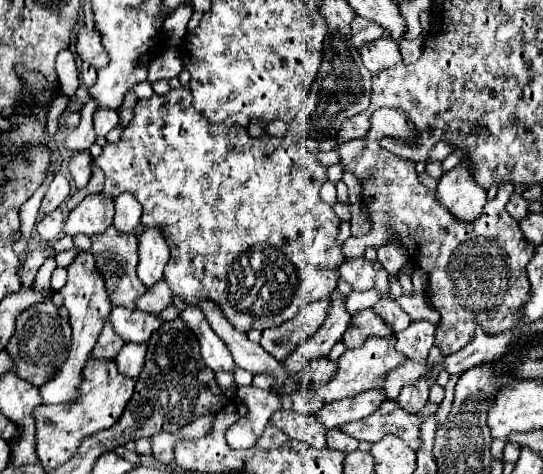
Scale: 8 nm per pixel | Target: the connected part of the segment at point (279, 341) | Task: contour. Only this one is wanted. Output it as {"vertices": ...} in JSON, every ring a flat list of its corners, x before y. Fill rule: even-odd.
{"vertices":[[330,299,310,303,298,311,296,317,288,319,276,329,266,329,262,332,260,345,274,355,278,361,288,357,302,341,310,339,318,327,322,325,322,319,326,317,326,307,330,305]]}

